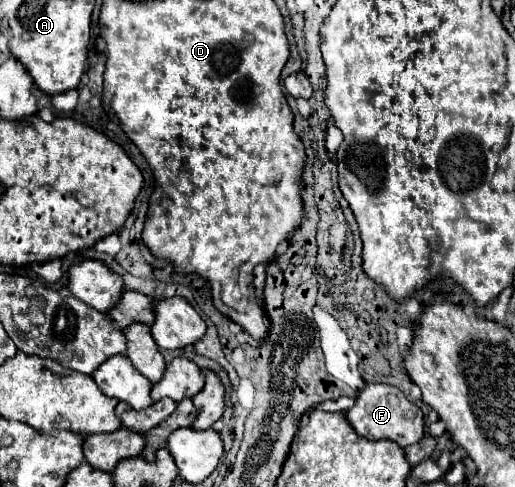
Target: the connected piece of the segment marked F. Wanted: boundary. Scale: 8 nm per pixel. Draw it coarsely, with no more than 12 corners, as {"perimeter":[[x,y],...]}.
{"perimeter":[[367,384],[347,420],[359,436],[401,448],[425,432],[399,388]]}

